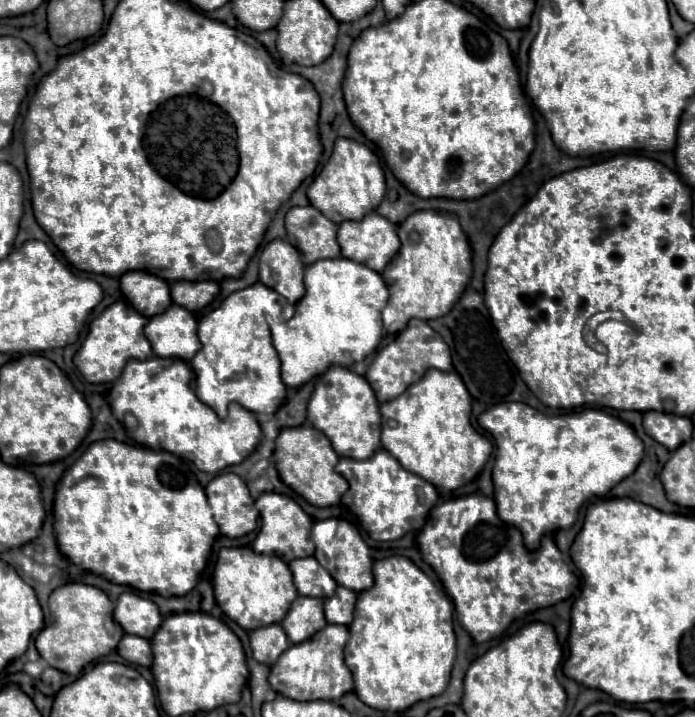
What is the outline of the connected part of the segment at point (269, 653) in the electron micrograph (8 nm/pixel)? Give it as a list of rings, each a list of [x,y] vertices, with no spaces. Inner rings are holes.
[[[279,623],[251,631],[249,639],[253,657],[265,665],[273,665],[279,659],[279,655],[289,647],[289,639]]]

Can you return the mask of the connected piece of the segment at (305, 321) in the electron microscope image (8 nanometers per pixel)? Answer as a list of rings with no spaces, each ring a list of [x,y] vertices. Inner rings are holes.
[[[321,259],[305,269],[305,297],[295,305],[295,315],[285,323],[271,325],[273,347],[281,359],[281,377],[287,387],[301,387],[309,379],[325,373],[331,365],[349,367],[355,361],[363,361],[381,341],[383,321],[381,311],[387,303],[387,287],[383,277],[351,259]]]

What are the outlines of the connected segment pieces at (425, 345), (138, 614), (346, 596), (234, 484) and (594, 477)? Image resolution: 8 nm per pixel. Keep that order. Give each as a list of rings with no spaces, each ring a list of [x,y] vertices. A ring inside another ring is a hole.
[[[411,319],[407,329],[403,329],[387,347],[383,347],[373,363],[369,365],[365,379],[369,381],[371,389],[377,395],[379,403],[385,403],[389,399],[395,399],[401,395],[411,383],[419,381],[427,369],[439,369],[439,371],[451,371],[451,355],[447,349],[447,343],[441,339],[439,333],[435,333],[425,321],[421,319]]]
[[[121,593],[113,615],[125,633],[139,635],[143,639],[151,639],[155,629],[161,625],[161,613],[157,605],[137,593]]]
[[[337,587],[335,595],[325,599],[325,619],[327,623],[337,625],[349,625],[353,621],[353,609],[355,609],[357,593],[347,587]]]
[[[235,473],[217,475],[209,485],[203,487],[203,491],[207,493],[209,505],[213,509],[215,525],[219,525],[219,535],[215,537],[215,540],[221,535],[229,538],[243,537],[243,535],[251,533],[259,525],[259,513],[255,511],[249,489],[247,489],[245,481],[239,475],[235,475]]]
[[[499,403],[487,411],[483,411],[479,415],[479,425],[489,431],[490,436],[493,439],[495,456],[495,467],[493,467],[493,483],[495,483],[495,501],[497,501],[497,511],[499,511],[499,517],[501,521],[507,521],[509,525],[515,525],[521,533],[523,533],[523,539],[525,539],[525,545],[527,549],[535,551],[539,547],[539,539],[543,533],[549,533],[549,531],[557,531],[557,529],[569,529],[575,519],[577,519],[577,511],[579,507],[583,505],[585,499],[593,497],[593,495],[605,495],[613,485],[617,485],[619,481],[623,481],[627,475],[631,475],[637,465],[641,463],[643,459],[643,441],[635,435],[633,427],[627,425],[625,421],[621,421],[619,417],[613,417],[601,409],[581,409],[581,411],[575,411],[575,413],[565,413],[565,415],[545,415],[525,403]]]

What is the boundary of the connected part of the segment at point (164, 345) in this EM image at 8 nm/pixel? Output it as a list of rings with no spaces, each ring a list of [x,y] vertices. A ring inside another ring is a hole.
[[[171,305],[167,311],[151,317],[145,325],[145,333],[157,357],[191,361],[191,357],[199,351],[197,321],[193,313],[181,305]]]

